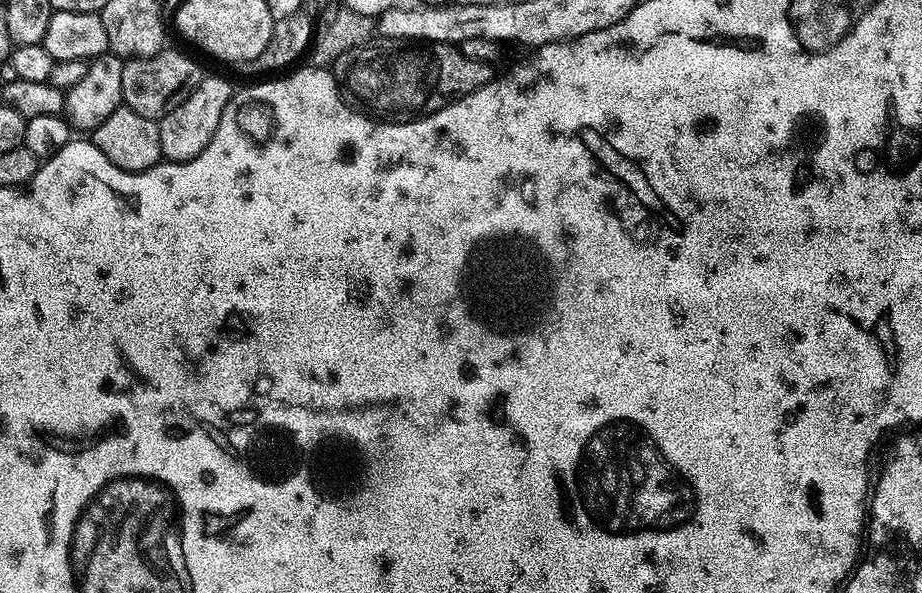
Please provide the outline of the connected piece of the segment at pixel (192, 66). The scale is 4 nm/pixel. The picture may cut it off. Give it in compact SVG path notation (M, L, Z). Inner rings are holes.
M165 50L146 58L124 60L122 66L122 104L134 110L134 114L142 114L142 118L150 118L157 122L165 116L178 102L186 102L192 91L202 79L200 64L191 60L184 52Z

